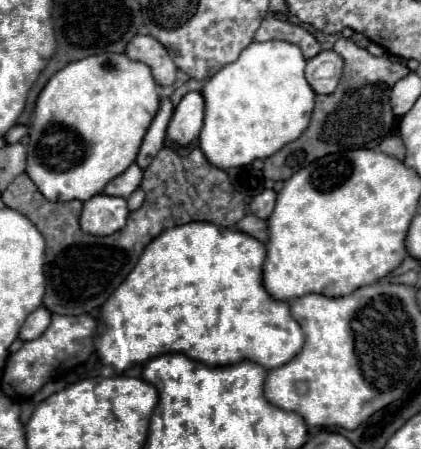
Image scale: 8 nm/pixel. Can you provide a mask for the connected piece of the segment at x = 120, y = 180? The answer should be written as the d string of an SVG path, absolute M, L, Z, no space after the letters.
M133 163L123 175L119 175L111 183L107 183L103 193L105 195L123 195L127 199L139 187L141 179L143 179L143 169L137 163Z

